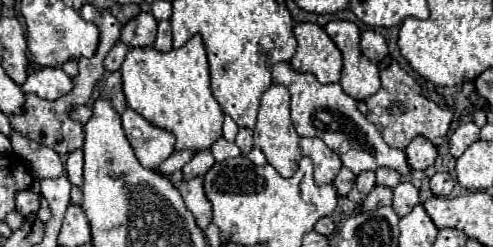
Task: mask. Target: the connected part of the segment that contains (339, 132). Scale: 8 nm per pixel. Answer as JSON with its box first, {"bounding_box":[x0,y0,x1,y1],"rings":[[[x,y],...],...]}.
{"bounding_box":[271,63,413,177],"rings":[[[277,63],[271,69],[273,83],[281,83],[291,93],[291,119],[299,133],[299,137],[321,137],[333,151],[339,153],[345,167],[349,167],[355,175],[361,171],[375,171],[377,167],[391,167],[399,171],[403,177],[413,173],[413,167],[409,165],[405,151],[389,147],[377,127],[365,119],[365,115],[359,113],[357,101],[349,97],[339,83],[323,85],[317,81],[313,73],[301,73],[295,71],[289,63]]]}

